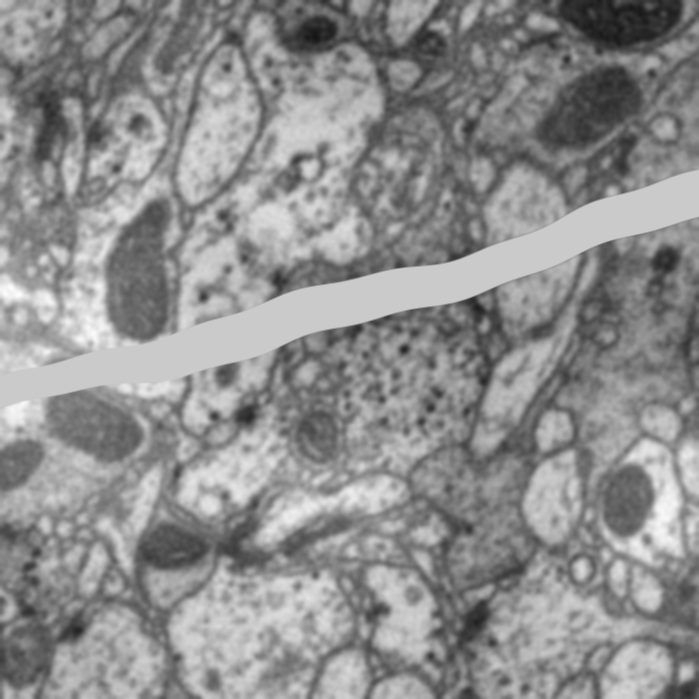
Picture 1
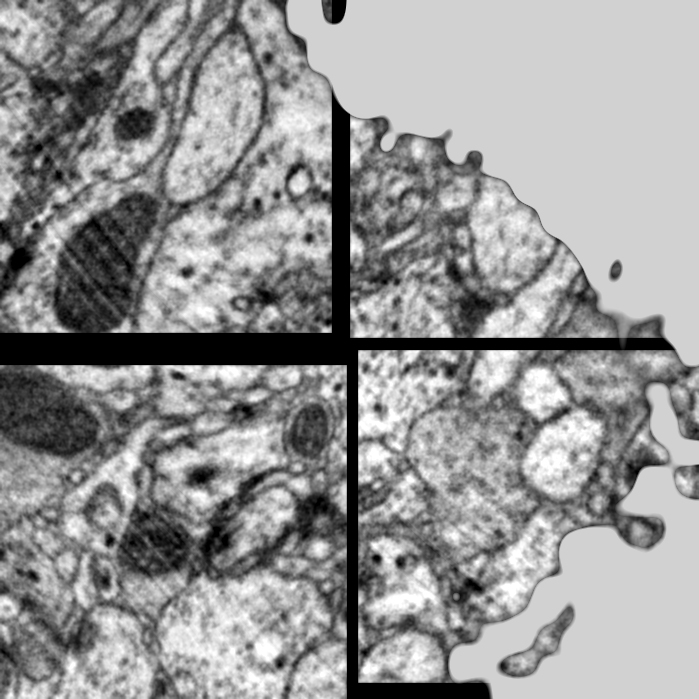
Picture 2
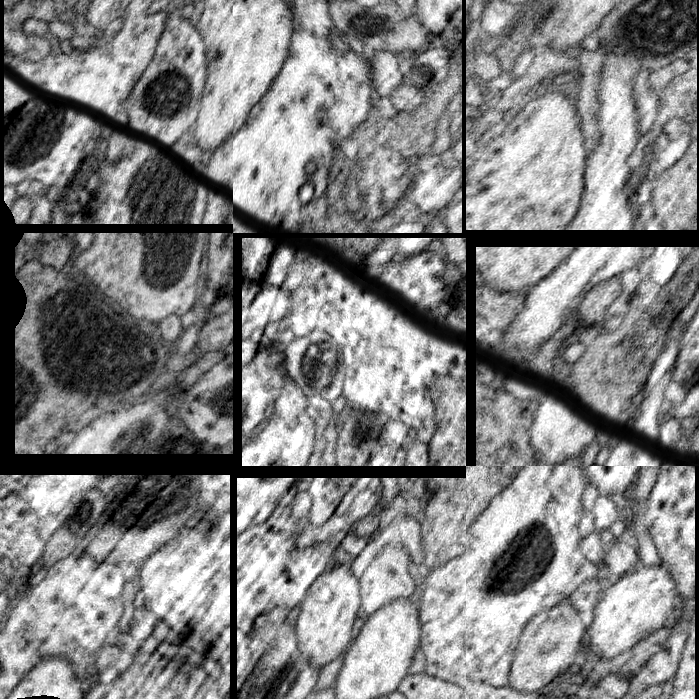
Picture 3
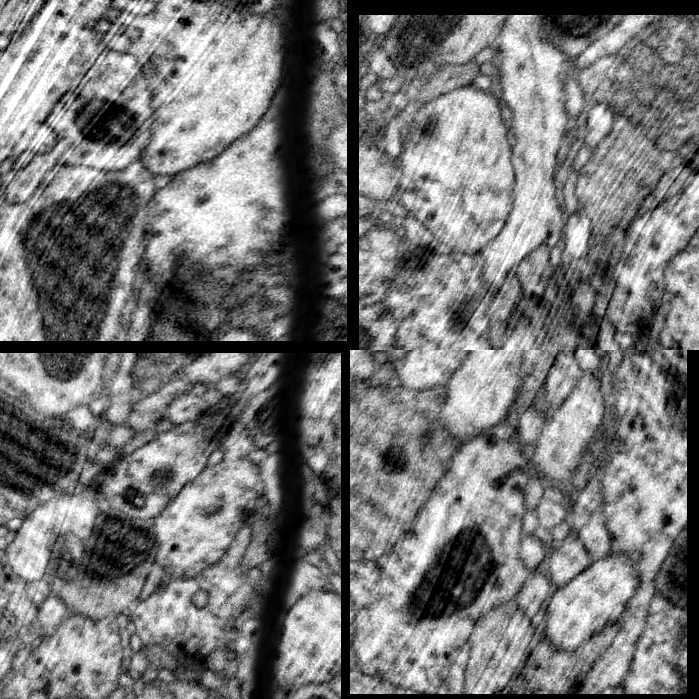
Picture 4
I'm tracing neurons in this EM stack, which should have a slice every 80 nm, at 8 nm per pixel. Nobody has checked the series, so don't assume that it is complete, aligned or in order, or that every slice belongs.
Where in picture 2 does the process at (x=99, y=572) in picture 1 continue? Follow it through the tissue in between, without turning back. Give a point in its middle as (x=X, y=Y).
(x=85, y=592)

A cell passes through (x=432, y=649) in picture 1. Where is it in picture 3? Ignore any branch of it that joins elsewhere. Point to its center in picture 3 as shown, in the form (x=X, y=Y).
(x=387, y=578)

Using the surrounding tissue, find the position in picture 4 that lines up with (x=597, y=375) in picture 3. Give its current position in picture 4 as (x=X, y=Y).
(x=549, y=334)

